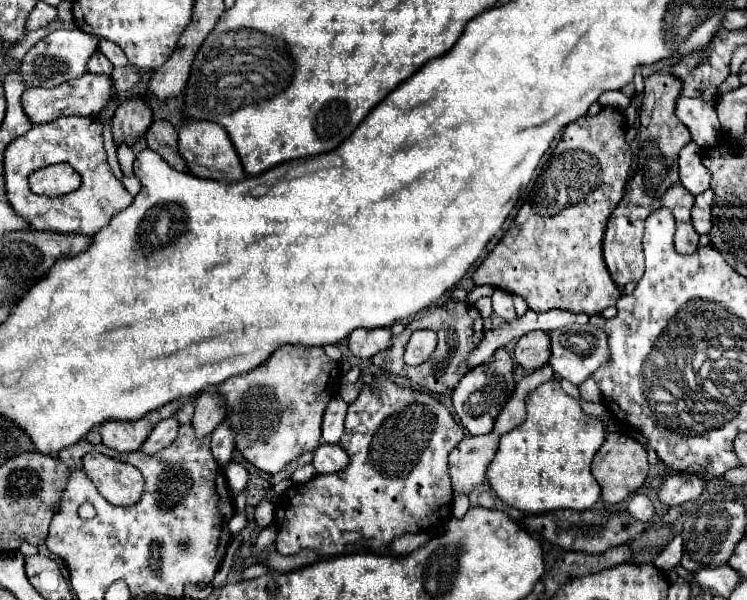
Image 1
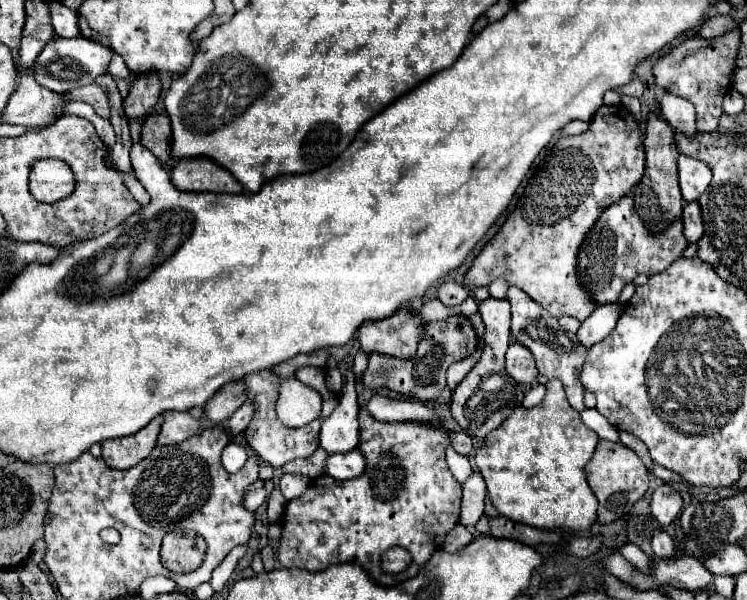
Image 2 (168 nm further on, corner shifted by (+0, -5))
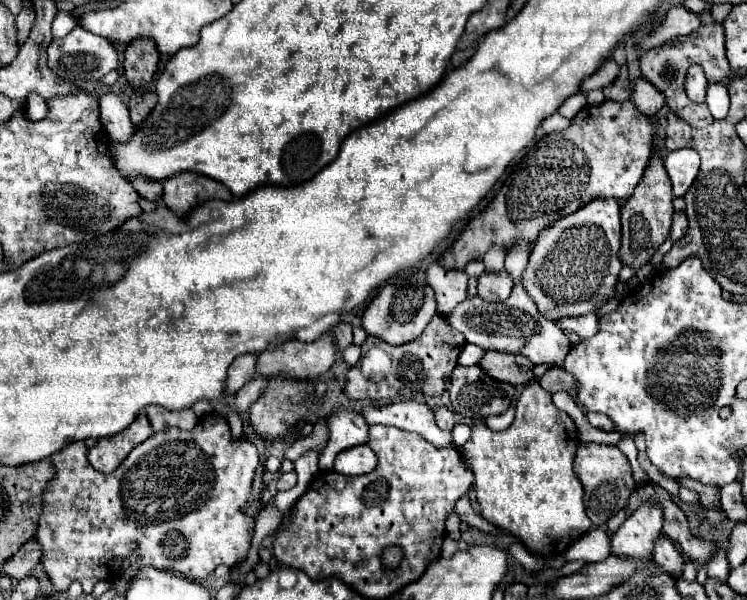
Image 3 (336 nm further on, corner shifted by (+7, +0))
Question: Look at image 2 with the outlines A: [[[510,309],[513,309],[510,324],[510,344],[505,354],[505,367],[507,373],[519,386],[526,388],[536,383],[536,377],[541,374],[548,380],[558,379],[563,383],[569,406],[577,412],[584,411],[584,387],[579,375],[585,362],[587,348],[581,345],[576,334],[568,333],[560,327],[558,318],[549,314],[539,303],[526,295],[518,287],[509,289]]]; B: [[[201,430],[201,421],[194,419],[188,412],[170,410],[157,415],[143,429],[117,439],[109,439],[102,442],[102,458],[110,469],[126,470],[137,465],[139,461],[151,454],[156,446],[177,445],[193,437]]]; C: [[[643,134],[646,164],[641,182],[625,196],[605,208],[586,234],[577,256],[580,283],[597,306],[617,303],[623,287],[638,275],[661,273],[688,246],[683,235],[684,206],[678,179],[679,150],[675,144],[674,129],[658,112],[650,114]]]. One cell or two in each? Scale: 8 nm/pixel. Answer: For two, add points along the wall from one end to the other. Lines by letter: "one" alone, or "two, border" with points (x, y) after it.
A: two, border (511, 343), (513, 341), (519, 342), (528, 348), (534, 359), (536, 370), (540, 373)
B: two, border (162, 414), (163, 420), (156, 440), (157, 445)
C: two, border (631, 196), (633, 208), (650, 234), (656, 235), (664, 231), (677, 218), (681, 218)

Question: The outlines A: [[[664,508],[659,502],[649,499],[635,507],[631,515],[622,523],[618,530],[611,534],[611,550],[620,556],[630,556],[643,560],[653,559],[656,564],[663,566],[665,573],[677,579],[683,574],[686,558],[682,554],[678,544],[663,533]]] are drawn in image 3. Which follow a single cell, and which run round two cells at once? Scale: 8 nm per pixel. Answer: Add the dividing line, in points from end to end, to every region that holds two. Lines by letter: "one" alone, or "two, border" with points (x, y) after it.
A: two, border (662, 533), (652, 542), (651, 556), (653, 558)

